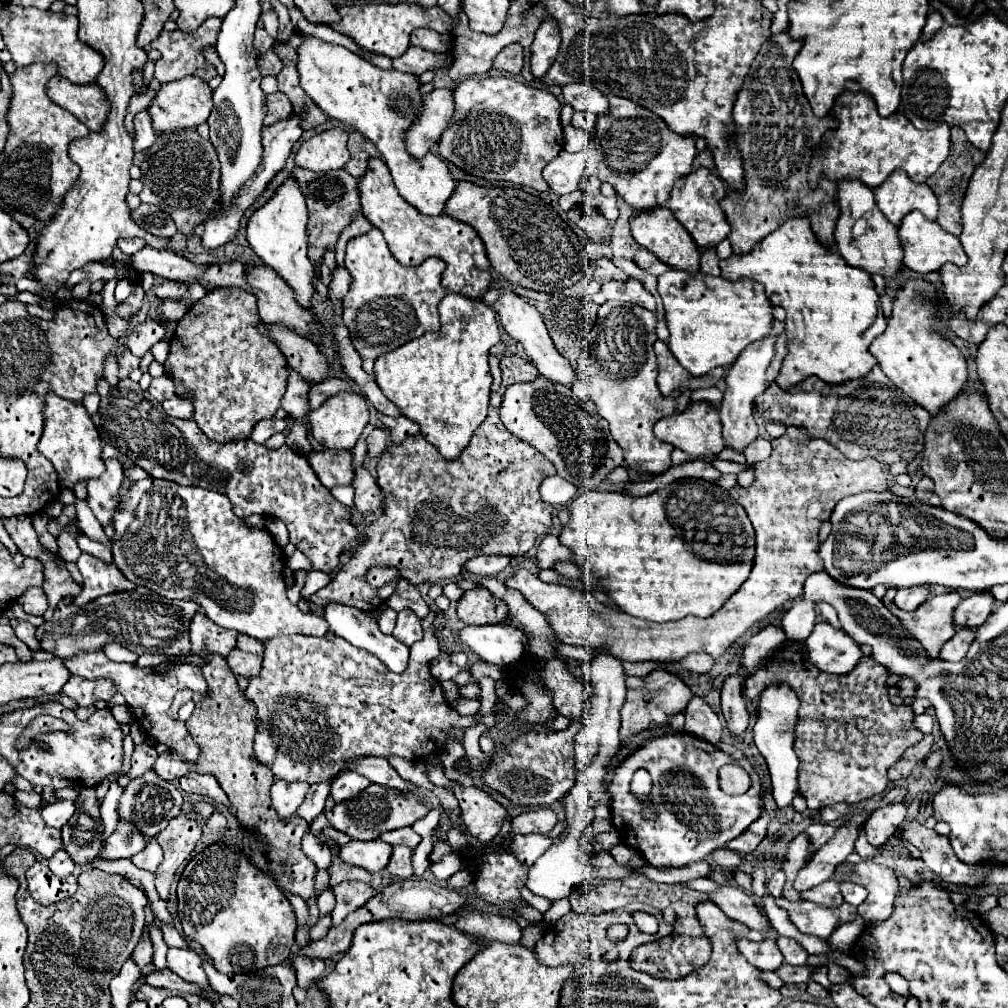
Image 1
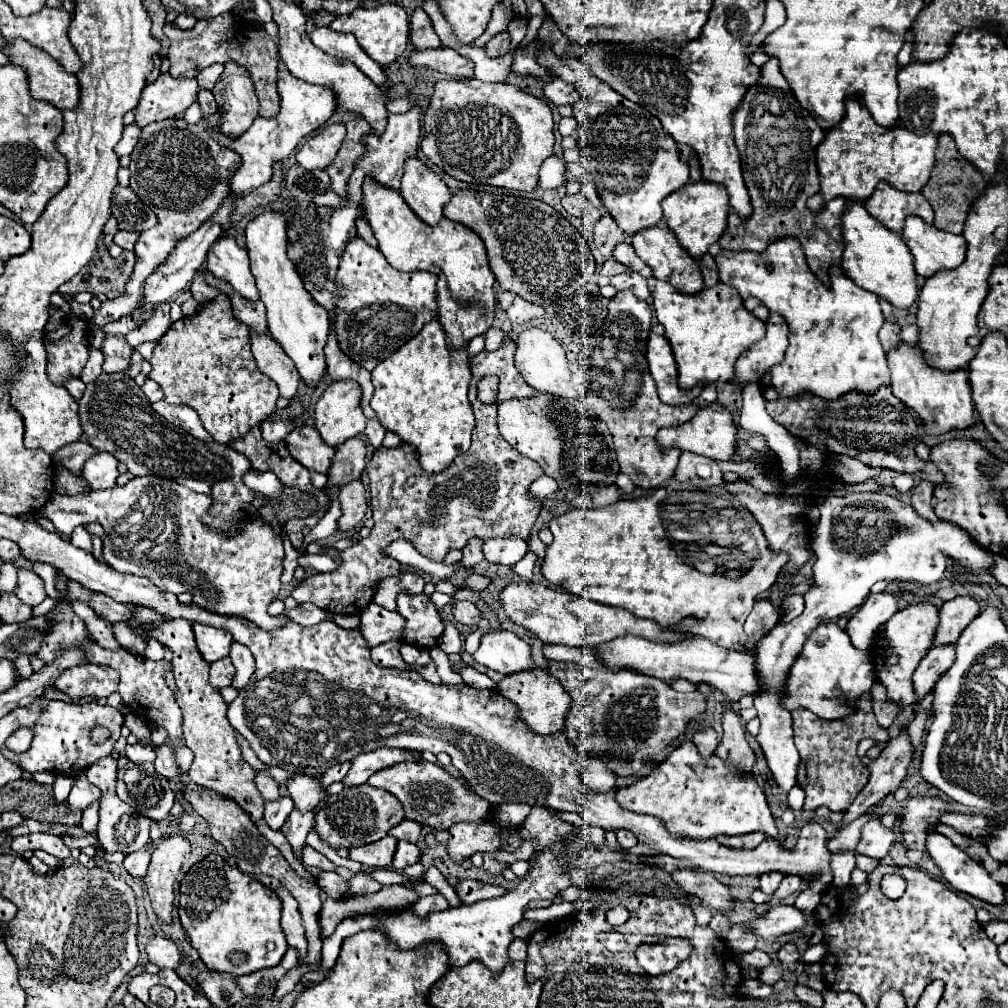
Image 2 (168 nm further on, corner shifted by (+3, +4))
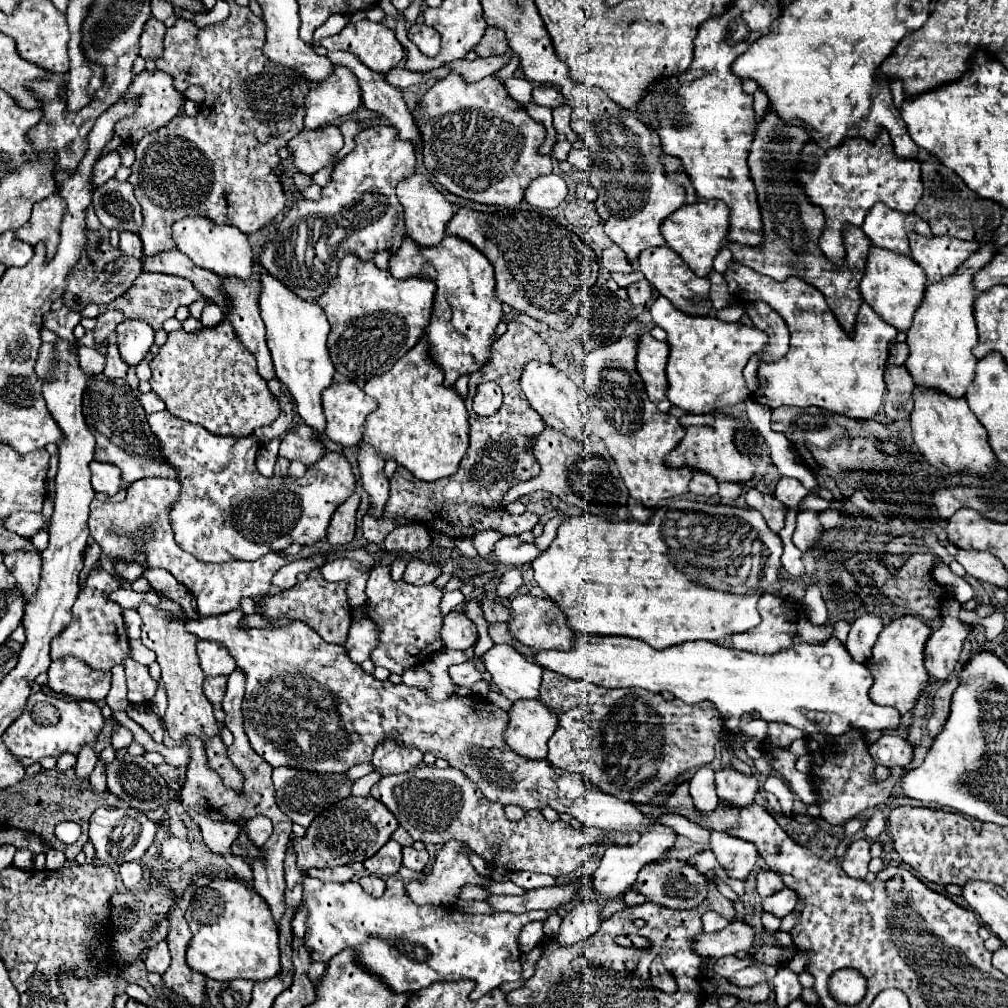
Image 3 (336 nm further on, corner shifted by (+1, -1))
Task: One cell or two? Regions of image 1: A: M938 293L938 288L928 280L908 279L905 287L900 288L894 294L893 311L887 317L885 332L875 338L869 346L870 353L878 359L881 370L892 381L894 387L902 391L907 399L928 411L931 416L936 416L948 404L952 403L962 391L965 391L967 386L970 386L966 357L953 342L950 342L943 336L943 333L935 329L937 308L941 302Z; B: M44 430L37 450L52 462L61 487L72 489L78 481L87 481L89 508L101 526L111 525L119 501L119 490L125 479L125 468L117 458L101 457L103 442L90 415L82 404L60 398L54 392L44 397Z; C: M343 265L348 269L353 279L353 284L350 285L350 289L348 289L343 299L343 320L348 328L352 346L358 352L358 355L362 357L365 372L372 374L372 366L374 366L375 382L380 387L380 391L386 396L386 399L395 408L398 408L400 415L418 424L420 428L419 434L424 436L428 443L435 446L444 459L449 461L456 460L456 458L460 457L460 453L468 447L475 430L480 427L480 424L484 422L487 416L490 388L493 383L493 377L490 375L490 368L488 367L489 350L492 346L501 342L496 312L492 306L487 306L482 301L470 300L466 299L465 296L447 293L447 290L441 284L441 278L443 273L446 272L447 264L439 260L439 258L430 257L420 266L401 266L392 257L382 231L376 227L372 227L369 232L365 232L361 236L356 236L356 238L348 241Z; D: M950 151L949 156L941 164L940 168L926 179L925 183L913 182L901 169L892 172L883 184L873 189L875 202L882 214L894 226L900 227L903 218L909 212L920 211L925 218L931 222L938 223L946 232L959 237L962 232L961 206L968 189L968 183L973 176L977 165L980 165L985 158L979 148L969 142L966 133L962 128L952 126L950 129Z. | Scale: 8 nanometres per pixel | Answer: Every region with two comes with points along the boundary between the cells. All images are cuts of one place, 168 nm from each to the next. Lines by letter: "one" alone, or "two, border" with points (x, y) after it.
A: one
B: two, border (103, 459), (104, 468), (102, 473), (95, 478), (88, 478), (86, 480)
C: two, border (447, 293), (437, 304), (439, 328), (436, 331), (423, 333), (382, 353), (374, 365)
D: two, border (925, 182), (937, 201), (938, 209), (935, 220)

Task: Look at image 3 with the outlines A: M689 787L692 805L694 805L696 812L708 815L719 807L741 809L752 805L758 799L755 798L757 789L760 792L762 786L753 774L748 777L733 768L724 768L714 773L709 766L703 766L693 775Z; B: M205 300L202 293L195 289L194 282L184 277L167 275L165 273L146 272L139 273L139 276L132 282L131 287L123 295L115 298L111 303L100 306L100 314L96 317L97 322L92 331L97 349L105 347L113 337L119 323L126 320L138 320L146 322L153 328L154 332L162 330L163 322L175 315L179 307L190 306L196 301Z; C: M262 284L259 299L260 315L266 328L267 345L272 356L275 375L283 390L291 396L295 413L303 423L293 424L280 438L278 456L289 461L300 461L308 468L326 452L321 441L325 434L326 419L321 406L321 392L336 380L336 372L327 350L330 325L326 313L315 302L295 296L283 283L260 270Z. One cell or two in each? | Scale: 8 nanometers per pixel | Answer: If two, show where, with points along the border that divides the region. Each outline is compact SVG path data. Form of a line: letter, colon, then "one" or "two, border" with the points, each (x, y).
A: two, border (715, 773), (713, 782), (719, 806)
B: two, border (101, 313), (106, 310), (115, 309), (122, 314), (125, 320)
C: two, border (303, 424), (311, 432), (320, 440)

